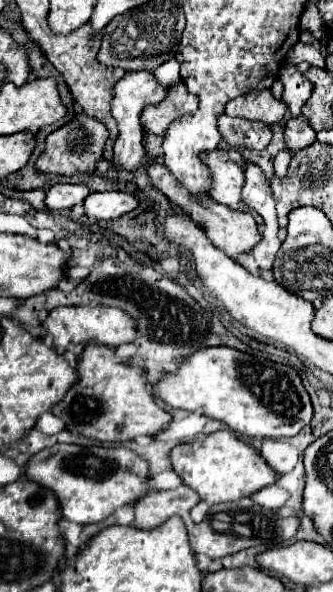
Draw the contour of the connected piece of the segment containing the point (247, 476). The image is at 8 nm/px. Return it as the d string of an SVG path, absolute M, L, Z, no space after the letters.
M216 431L202 435L190 443L176 445L170 451L170 463L172 471L182 479L182 483L200 495L198 505L190 509L194 523L200 523L212 505L250 497L258 489L276 481L276 473L260 459L260 455L250 445L238 441L230 431Z

